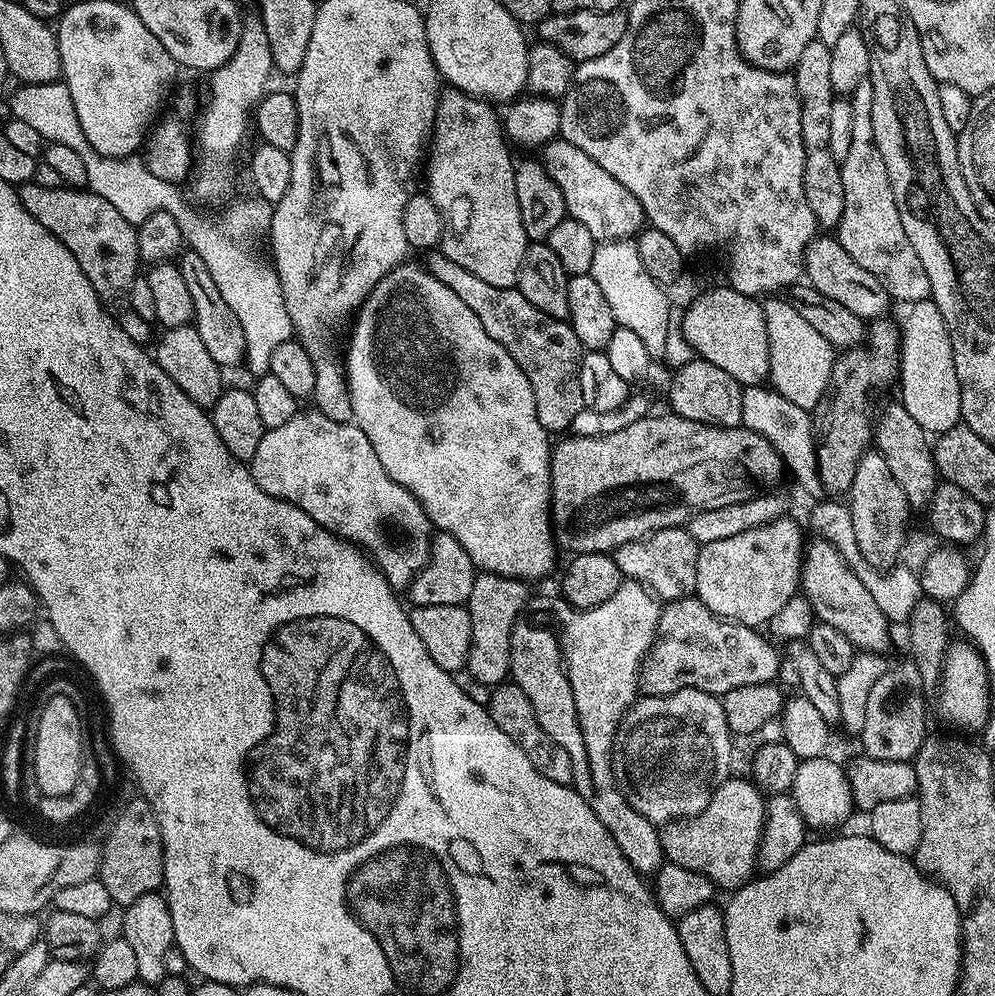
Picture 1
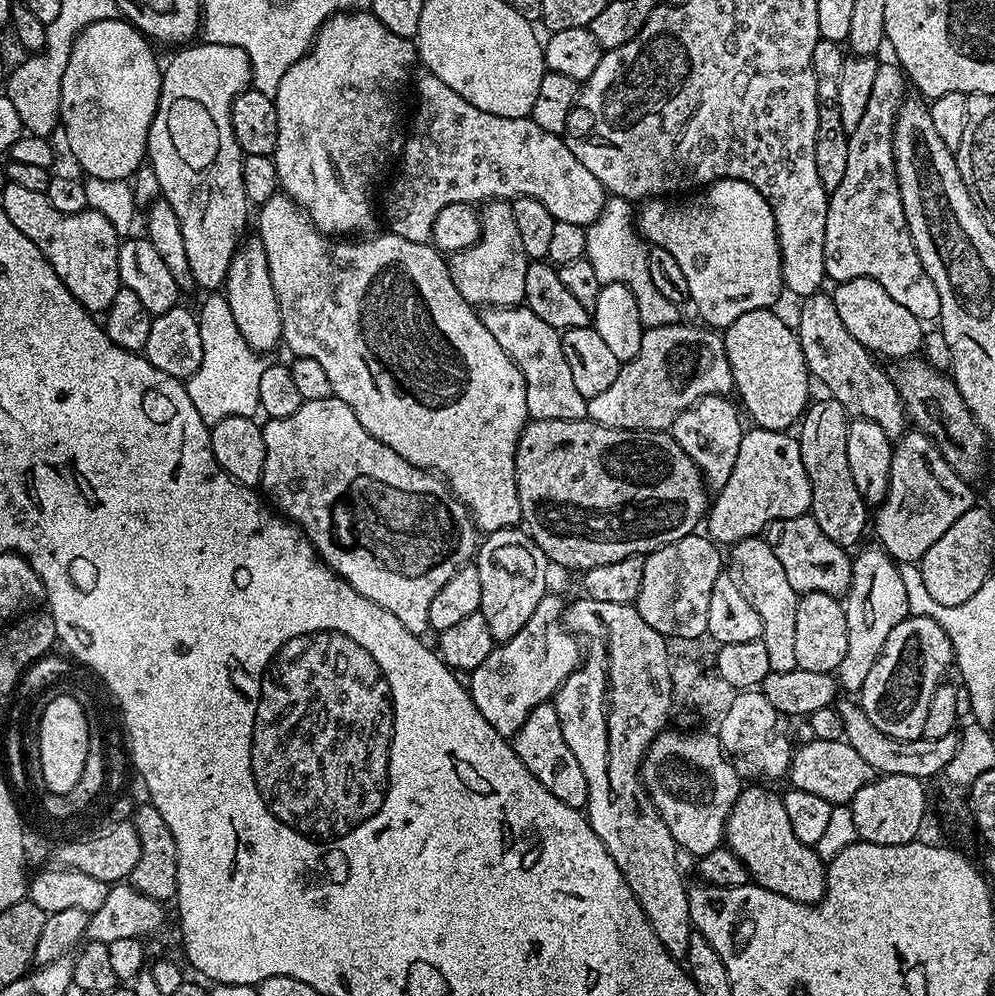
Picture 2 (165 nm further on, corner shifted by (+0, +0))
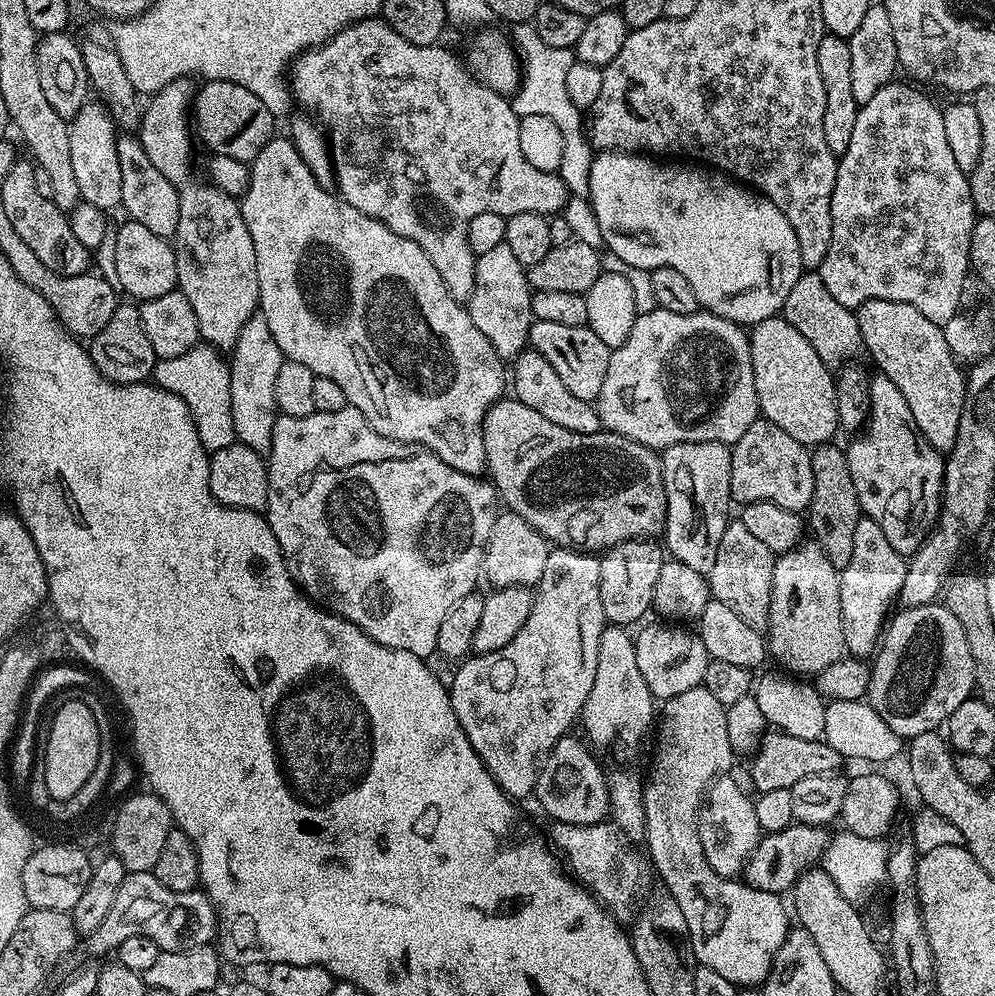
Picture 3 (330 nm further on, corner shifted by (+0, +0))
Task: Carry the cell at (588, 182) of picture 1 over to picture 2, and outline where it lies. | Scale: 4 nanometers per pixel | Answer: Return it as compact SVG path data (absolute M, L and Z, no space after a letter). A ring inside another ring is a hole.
M423 74L416 80L416 129L409 140L407 137L403 141L403 156L400 173L393 178L384 196L384 220L391 235L419 244L431 241L434 218L438 218L443 207L451 204L476 206L489 200L511 202L518 196L529 196L542 202L556 221L587 226L598 218L598 214L602 214L606 199L602 182L598 182L598 178L594 178L594 174L590 174L590 170L586 170L586 166L570 154L563 135L555 136L542 130L542 126L529 117L502 118L478 110L477 106L472 106L450 90L445 82L429 74Z

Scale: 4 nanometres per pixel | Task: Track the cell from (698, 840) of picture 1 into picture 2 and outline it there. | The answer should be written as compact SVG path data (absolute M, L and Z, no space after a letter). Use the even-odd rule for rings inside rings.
M741 787L732 813L728 815L728 824L724 827L724 839L726 846L740 859L742 866L746 866L751 883L774 894L782 894L782 898L790 898L803 904L818 904L824 896L828 877L825 861L821 860L813 845L802 843L798 834L794 834L794 826L790 826L784 798L779 791L776 793L768 788Z

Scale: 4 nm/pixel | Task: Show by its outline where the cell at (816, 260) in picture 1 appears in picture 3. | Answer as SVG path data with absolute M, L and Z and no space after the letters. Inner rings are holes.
M867 300L855 309L858 330L862 334L864 343L863 351L872 355L872 360L877 364L879 375L890 378L898 390L902 390L902 398L906 398L906 406L910 406L910 414L914 414L914 422L918 430L934 446L934 450L941 454L951 452L956 435L958 434L958 422L962 418L964 409L964 381L965 369L959 368L958 360L946 344L944 329L939 324L930 322L922 310L914 310L906 302L894 302L893 300Z

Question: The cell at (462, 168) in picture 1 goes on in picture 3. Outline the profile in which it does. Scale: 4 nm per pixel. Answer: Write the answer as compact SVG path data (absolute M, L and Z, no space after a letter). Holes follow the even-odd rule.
M499 244L494 250L475 257L474 286L466 301L466 307L474 326L486 334L486 342L494 346L501 360L511 362L529 347L528 335L533 322L532 293L528 285L528 273L522 262L514 258L510 246Z

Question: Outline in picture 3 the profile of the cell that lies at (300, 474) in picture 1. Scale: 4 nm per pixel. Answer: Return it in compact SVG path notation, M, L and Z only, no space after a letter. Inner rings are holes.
M346 407L333 412L311 412L309 416L294 418L277 415L272 434L272 445L266 453L268 465L268 507L266 519L274 538L278 538L280 552L288 572L297 588L307 594L315 603L327 611L354 622L354 626L363 628L371 639L377 640L387 648L406 650L421 658L428 658L436 652L438 630L442 622L462 598L473 595L477 591L476 579L481 579L484 567L484 547L490 538L490 530L494 530L494 522L498 515L498 493L495 484L480 476L462 474L454 470L454 466L446 466L442 458L438 458L421 444L404 444L401 440L391 440L366 422L366 418L357 408Z

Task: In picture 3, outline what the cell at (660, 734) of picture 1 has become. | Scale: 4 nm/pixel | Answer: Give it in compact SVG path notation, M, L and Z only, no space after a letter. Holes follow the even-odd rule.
M724 774L713 780L706 793L706 803L700 809L700 841L706 862L710 862L715 872L736 878L743 873L745 862L758 846L762 831L755 814L753 797L748 797L740 789L739 782L730 777Z

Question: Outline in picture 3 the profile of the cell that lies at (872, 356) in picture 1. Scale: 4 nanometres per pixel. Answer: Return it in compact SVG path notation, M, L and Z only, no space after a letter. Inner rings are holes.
M836 442L818 444L811 449L814 470L814 494L806 509L806 524L813 532L814 542L830 558L838 570L850 566L850 553L854 551L854 526L862 518L858 494L854 490L854 478L850 478L848 454Z

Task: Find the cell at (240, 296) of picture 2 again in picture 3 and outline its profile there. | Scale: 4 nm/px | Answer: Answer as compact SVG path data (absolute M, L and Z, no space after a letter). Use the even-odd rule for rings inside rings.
M263 315L252 316L242 326L238 338L230 346L232 360L228 364L230 378L230 414L234 420L234 434L239 443L250 446L250 450L261 454L267 453L272 445L274 422L277 418L274 402L274 381L278 370L284 365L282 350L278 350L278 342L274 342L274 334L270 334L270 326L266 326Z

